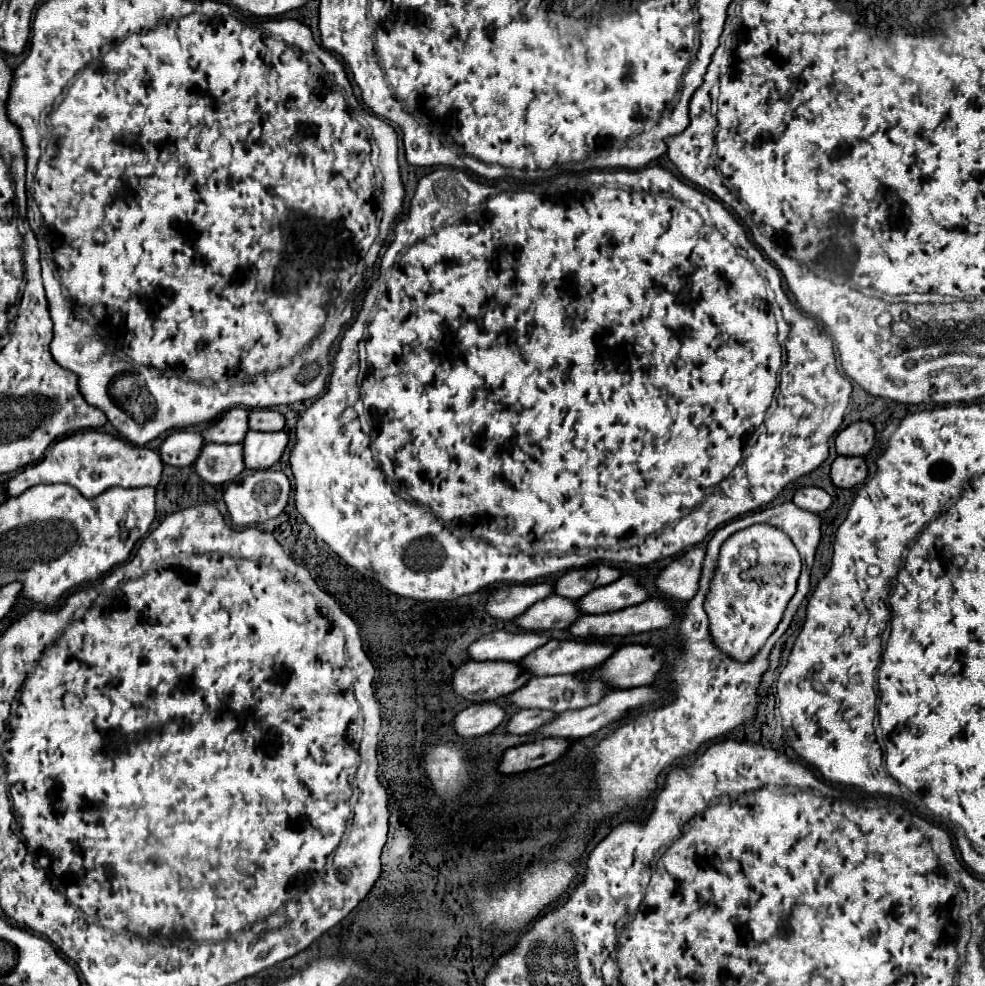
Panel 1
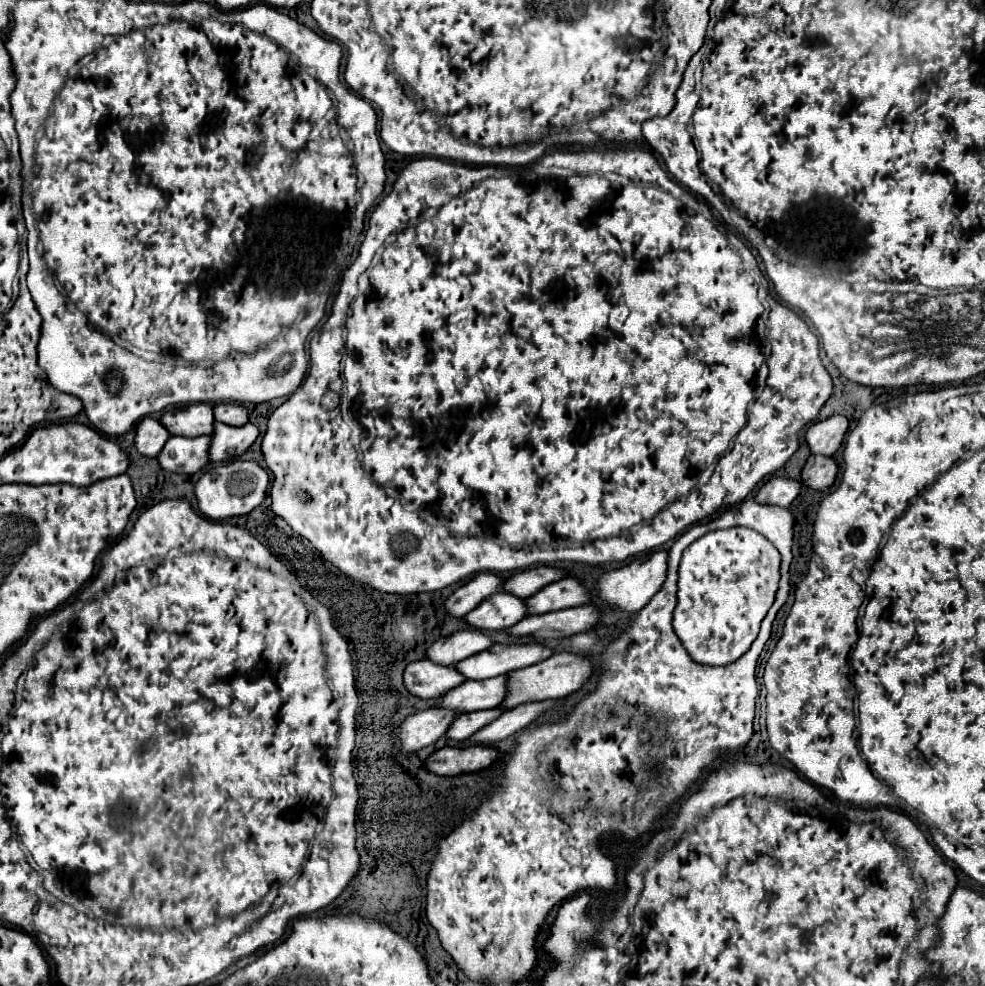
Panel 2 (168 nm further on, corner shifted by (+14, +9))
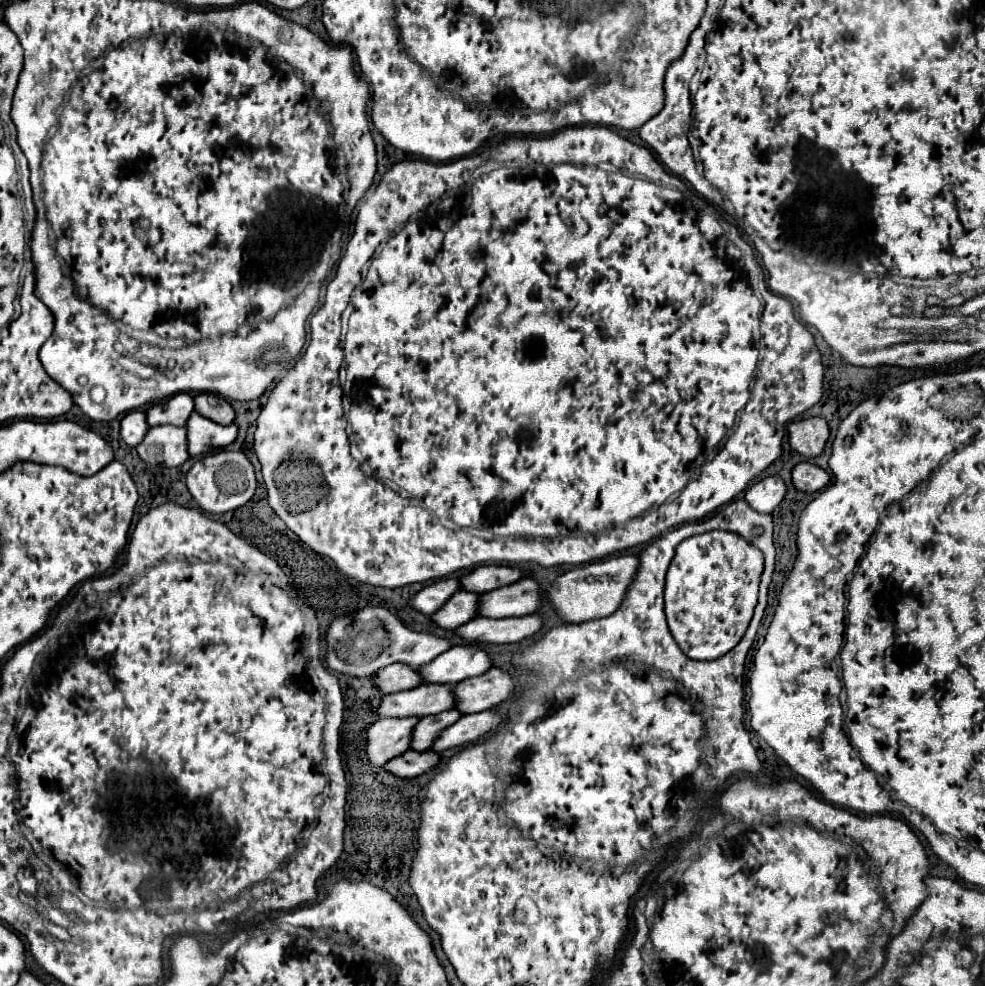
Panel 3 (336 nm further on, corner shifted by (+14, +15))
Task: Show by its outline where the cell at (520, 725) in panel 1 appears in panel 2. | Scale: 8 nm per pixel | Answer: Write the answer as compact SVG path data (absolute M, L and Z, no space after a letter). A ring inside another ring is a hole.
M495 707L495 709L485 709L485 711L471 711L471 713L461 713L453 725L449 727L449 731L445 733L447 737L455 739L455 741L463 741L469 739L471 735L477 733L477 729L487 727L489 723L493 723L493 719L497 719L499 715L503 715L505 709Z

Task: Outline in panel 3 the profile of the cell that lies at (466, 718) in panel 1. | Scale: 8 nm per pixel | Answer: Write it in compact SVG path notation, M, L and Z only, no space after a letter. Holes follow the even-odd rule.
M417 717L405 719L377 719L367 729L367 759L373 765L385 765L385 761L405 753L411 743L411 731Z

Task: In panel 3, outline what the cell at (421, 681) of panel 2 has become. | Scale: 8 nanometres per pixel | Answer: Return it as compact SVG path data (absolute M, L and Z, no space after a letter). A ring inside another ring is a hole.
M393 663L385 669L381 669L375 679L373 685L379 693L389 695L389 693L399 693L399 691L407 691L413 689L417 685L421 685L421 677L417 673L417 669L409 667L409 665L401 665L401 663Z

